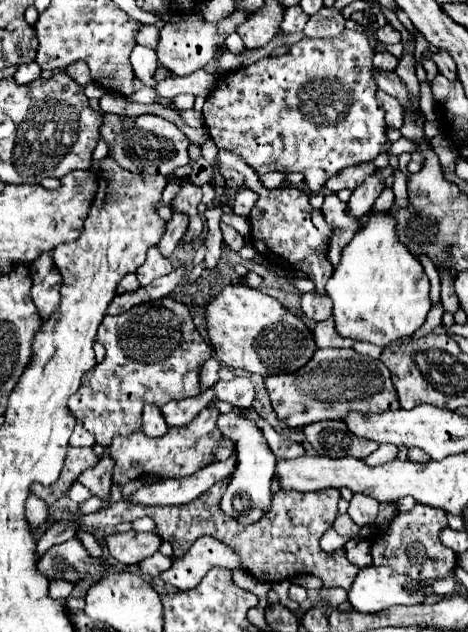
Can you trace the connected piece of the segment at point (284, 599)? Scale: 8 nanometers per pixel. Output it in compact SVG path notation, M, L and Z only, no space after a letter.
M276 582L276 584L272 584L272 590L278 594L280 604L284 604L286 608L298 608L298 604L288 598L288 588L290 588L290 582Z

